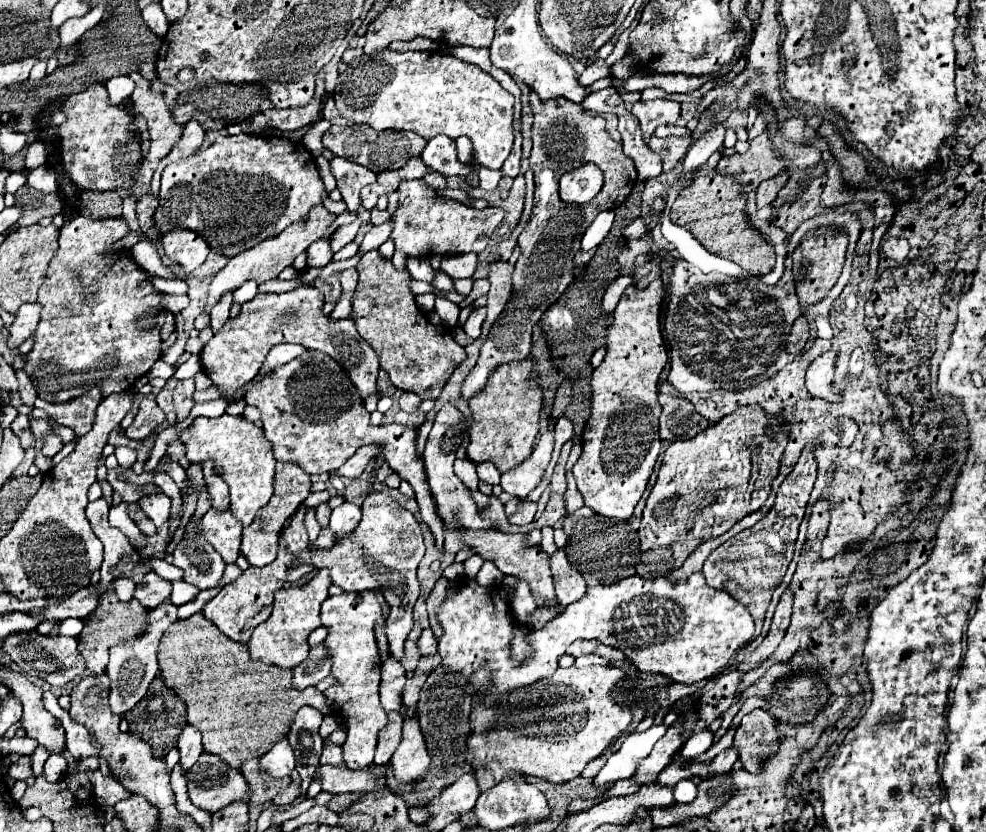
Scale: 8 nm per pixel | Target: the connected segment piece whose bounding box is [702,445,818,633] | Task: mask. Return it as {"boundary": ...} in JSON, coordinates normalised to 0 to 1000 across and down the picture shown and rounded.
{"boundary":[[[819,535],[813,542],[799,576],[791,583],[787,595],[787,607],[783,609],[783,614],[773,626],[769,626],[763,636],[757,636],[744,643],[742,648],[738,648],[736,653],[732,653],[726,662],[720,665],[720,669],[714,677],[712,689],[716,694],[716,701],[724,708],[738,710],[744,720],[755,725],[767,746],[767,761],[771,761],[775,742],[777,742],[777,732],[783,722],[783,713],[787,703],[791,703],[803,674],[809,633],[815,624],[819,597],[828,578],[828,564],[830,561],[826,549],[826,535]]]}

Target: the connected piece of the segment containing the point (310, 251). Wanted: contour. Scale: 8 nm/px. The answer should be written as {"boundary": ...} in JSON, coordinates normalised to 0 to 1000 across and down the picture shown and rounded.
{"boundary":[[[325,287],[320,292],[316,292],[310,299],[312,306],[312,321],[329,321],[337,314],[337,302],[335,302],[335,290],[333,287]]]}

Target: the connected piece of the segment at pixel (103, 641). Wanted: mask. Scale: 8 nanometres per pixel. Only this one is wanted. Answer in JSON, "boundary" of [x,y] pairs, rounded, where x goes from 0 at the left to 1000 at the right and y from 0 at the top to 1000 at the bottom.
{"boundary":[[[110,708],[103,718],[101,718],[101,727],[99,732],[89,742],[85,744],[87,751],[83,756],[83,761],[79,763],[79,780],[83,785],[83,790],[87,792],[87,802],[93,806],[93,809],[103,809],[110,799],[110,780],[122,770],[128,770],[128,768],[134,768],[138,763],[144,763],[148,756],[148,739],[150,739],[150,732],[144,730],[138,720],[134,720],[132,725],[126,725],[118,718],[116,708]]]}

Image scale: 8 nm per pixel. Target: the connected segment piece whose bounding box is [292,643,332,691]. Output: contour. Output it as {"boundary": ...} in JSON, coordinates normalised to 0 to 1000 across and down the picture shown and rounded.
{"boundary":[[[325,773],[323,778],[316,778],[312,792],[308,792],[298,806],[298,816],[296,816],[298,828],[306,831],[314,823],[325,821],[329,814],[335,811],[335,802],[337,802],[337,797],[333,794],[331,775]]]}

